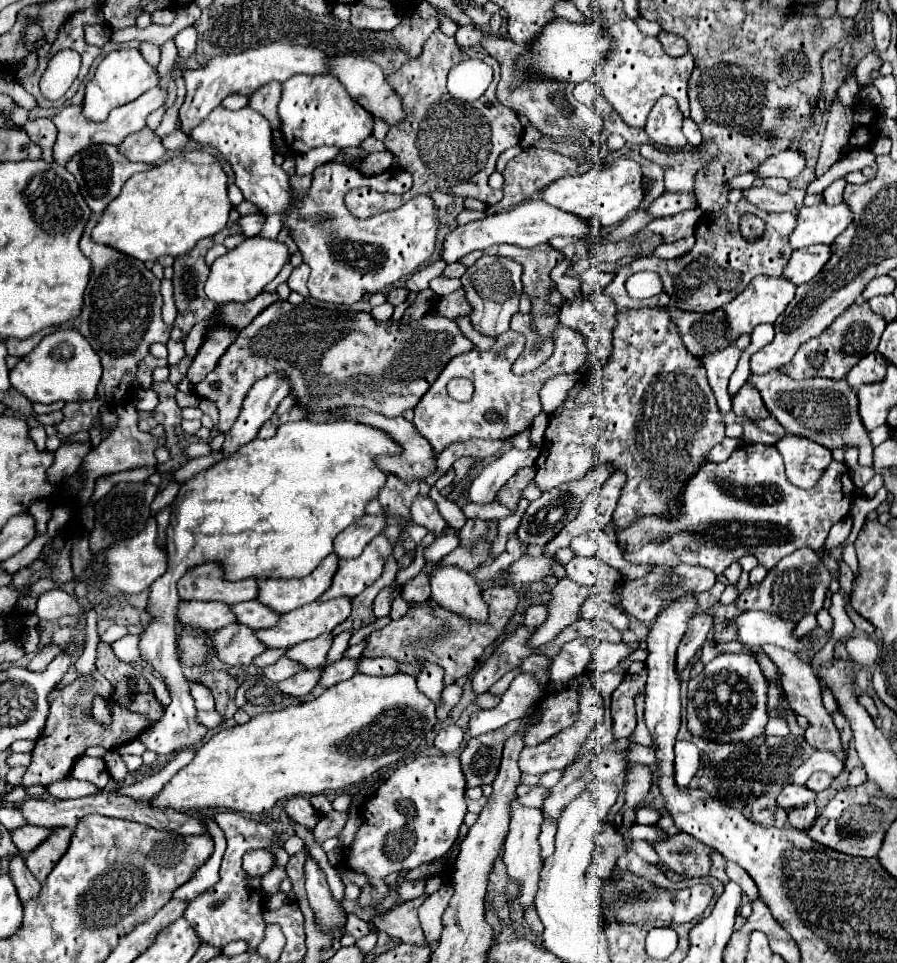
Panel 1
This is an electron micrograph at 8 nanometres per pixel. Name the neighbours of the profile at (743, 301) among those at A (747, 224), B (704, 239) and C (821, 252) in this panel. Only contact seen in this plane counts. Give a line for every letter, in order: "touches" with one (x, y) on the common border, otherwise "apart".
A: apart
B: touches (748, 285)
C: touches (788, 281)

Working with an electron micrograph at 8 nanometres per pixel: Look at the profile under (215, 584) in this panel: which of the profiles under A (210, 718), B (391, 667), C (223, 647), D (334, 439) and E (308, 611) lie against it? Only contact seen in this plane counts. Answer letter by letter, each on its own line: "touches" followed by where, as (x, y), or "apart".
A: apart
B: apart
C: apart
D: touches (222, 576)
E: apart

